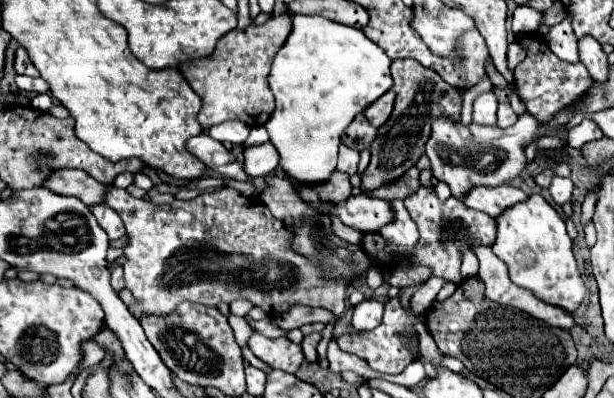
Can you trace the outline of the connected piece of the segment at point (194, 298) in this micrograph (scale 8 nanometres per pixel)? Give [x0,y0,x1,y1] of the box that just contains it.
[105,188,347,320]

